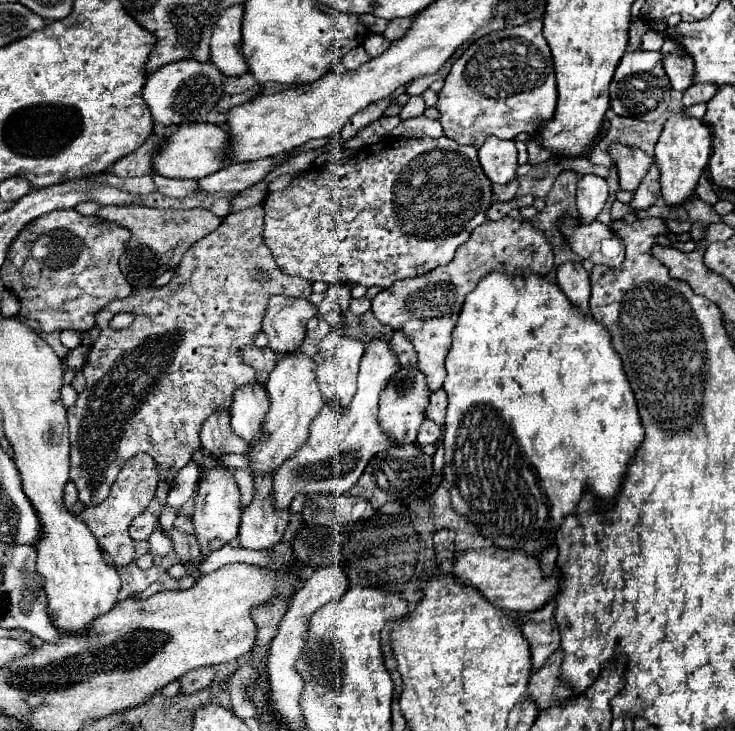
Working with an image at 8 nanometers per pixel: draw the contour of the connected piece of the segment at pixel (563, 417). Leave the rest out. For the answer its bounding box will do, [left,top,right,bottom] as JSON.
[444,272,644,556]

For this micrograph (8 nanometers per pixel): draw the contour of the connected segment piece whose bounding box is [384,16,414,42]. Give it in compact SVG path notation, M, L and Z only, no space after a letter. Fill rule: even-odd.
M412 16L412 18L402 18L402 20L392 20L392 22L388 24L388 28L384 30L384 36L388 36L390 42L396 42L396 40L404 38L404 34L406 34L408 28L412 26L412 22L414 22L414 16Z

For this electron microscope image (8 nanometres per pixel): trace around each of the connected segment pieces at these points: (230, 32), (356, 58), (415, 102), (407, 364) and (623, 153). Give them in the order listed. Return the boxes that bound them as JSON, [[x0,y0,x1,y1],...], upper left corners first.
[[210,4,248,76],[342,46,368,70],[400,96,426,120],[392,330,418,368],[610,142,652,190]]

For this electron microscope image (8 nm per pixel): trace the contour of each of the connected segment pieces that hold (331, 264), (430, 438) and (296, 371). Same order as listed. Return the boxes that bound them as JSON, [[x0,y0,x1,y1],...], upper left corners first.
[[264,136,492,288],[418,420,442,444],[246,352,324,476]]

